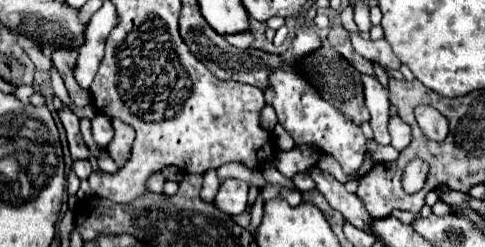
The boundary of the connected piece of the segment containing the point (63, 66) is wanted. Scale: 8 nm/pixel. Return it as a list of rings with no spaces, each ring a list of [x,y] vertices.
[[[53,51],[53,65],[57,67],[59,75],[63,77],[65,87],[79,87],[73,77],[75,63],[77,63],[77,51]]]

